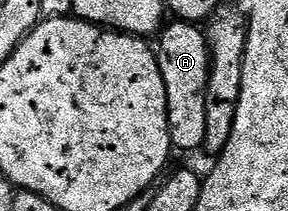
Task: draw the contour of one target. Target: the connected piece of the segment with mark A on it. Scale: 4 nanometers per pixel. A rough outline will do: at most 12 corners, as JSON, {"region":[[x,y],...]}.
{"region":[[171,20],[157,41],[175,150],[201,150],[210,43]]}

